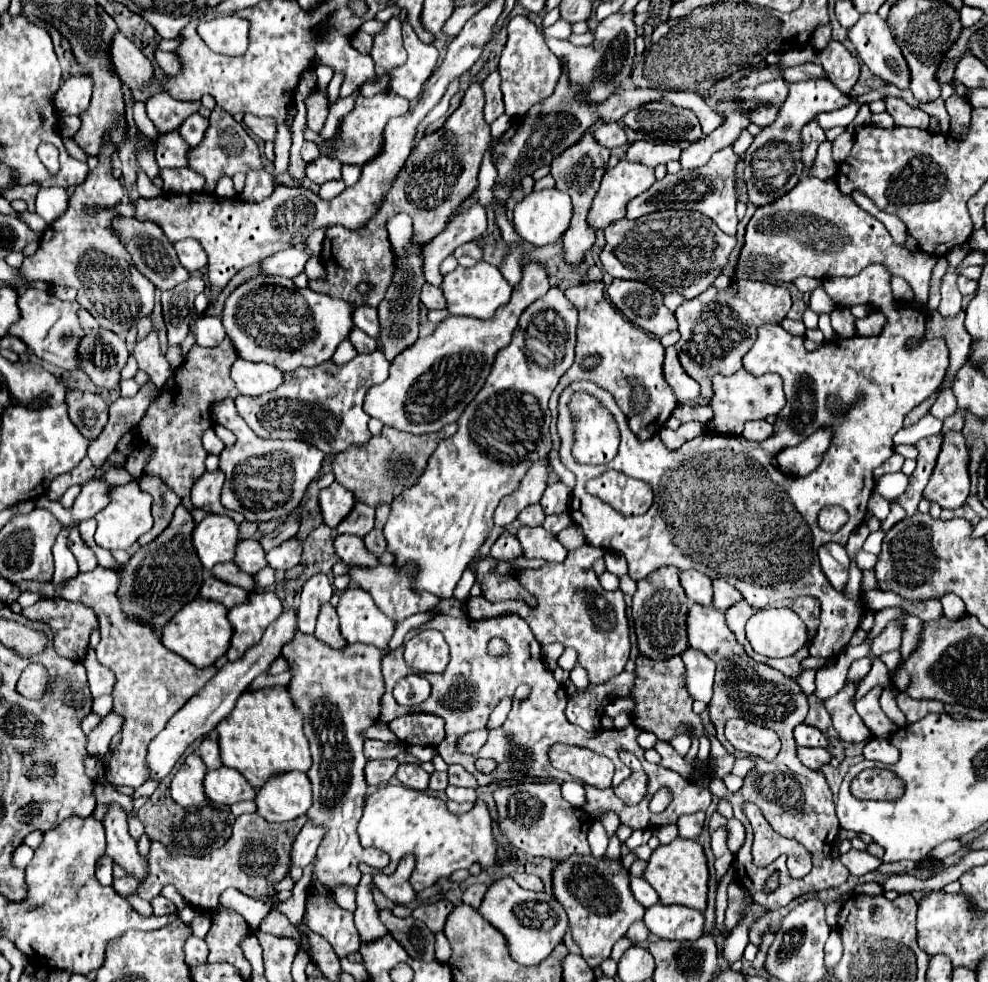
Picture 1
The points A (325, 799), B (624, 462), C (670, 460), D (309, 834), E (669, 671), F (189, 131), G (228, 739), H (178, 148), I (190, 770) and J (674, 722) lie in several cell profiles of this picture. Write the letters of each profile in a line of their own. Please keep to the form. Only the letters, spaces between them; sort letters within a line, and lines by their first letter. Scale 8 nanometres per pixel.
A
B C
D
E J
F
G
H
I

